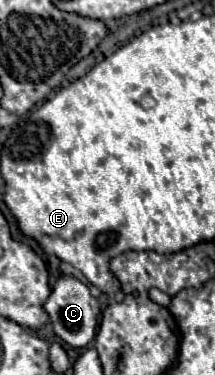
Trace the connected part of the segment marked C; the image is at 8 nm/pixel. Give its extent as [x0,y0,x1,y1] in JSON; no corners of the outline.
[44,276,100,348]

